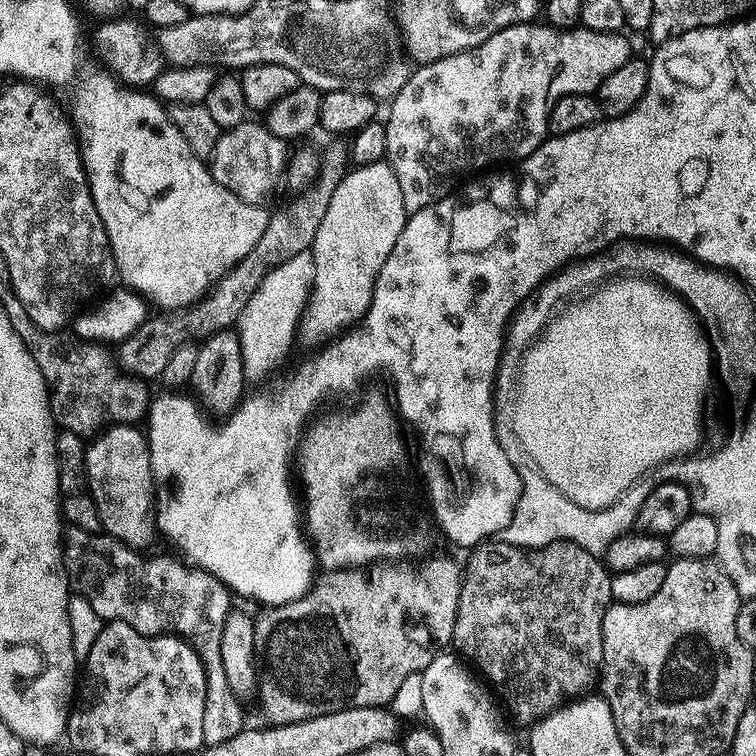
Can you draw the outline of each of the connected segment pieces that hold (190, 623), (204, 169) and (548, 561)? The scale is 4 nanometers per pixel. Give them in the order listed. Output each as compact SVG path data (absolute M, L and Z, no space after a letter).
M68 528L62 536L64 555L64 574L68 577L69 589L75 595L86 598L105 622L121 620L126 626L134 626L144 636L179 636L187 640L188 645L198 654L204 664L206 674L206 714L202 714L202 734L205 745L230 742L238 733L244 731L245 705L230 690L230 682L226 682L226 669L222 667L222 632L228 613L233 611L233 597L227 588L209 575L208 572L195 570L185 563L170 560L166 556L152 556L147 560L137 549L129 548L127 544L116 540L103 531L87 532L77 528Z
M111 71L96 72L88 76L80 84L76 97L72 100L72 116L70 124L74 129L76 142L80 148L80 161L84 163L84 173L88 179L88 185L94 198L94 206L98 210L98 218L102 218L102 226L106 226L108 241L112 247L112 256L116 260L116 270L121 281L125 280L129 289L139 292L153 305L161 304L161 309L171 310L174 308L187 308L188 305L196 303L205 296L213 284L217 284L223 276L229 272L242 258L254 250L258 238L262 238L262 230L266 230L269 209L264 209L260 204L247 204L242 198L238 198L224 184L218 183L212 176L212 169L201 157L190 150L186 138L168 119L165 105L155 95L141 90L136 86L125 86Z
M493 538L476 545L475 548L471 549L469 556L472 557L469 558L468 564L466 560L464 586L460 595L452 644L455 651L465 661L471 662L475 671L491 685L495 695L502 701L503 707L507 709L510 716L510 711L512 711L513 717L511 716L511 719L513 721L516 719L518 723L525 724L525 726L531 726L543 716L550 715L557 708L583 697L589 690L595 689L600 678L600 663L602 662L602 618L606 614L609 604L613 603L612 591L610 590L612 576L603 559L597 553L586 550L569 540L556 540L554 543L541 548L519 548L517 544L507 544L499 538Z

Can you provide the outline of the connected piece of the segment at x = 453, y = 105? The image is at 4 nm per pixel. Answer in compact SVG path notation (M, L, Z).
M533 22L531 24L515 24L506 30L498 30L498 34L494 34L489 40L482 42L478 48L471 48L456 56L447 56L417 67L413 71L412 77L406 82L406 86L402 86L402 90L398 90L398 94L392 97L387 105L389 108L388 120L386 119L386 163L394 170L394 174L398 178L398 186L402 186L402 198L406 210L410 214L417 212L438 202L443 196L449 195L454 188L452 179L455 176L464 176L467 172L474 171L475 168L489 167L488 169L491 169L493 166L504 166L507 165L504 164L507 160L519 162L530 154L534 154L534 150L538 150L538 146L543 144L549 135L550 110L554 106L554 102L558 102L558 98L562 98L566 94L596 93L602 86L602 82L606 82L606 78L610 78L610 74L614 74L614 70L626 66L626 62L633 59L633 56L631 42L620 32L595 32L583 26L566 29L553 28L544 22Z

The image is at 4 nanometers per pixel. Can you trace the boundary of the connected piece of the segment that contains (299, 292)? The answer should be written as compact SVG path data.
M307 251L290 258L290 262L282 262L282 266L270 270L262 286L258 286L254 298L246 302L246 310L242 310L238 321L245 381L263 381L269 375L267 372L291 350L296 336L298 340L298 329L304 309L312 299L313 286L314 258L311 251Z

